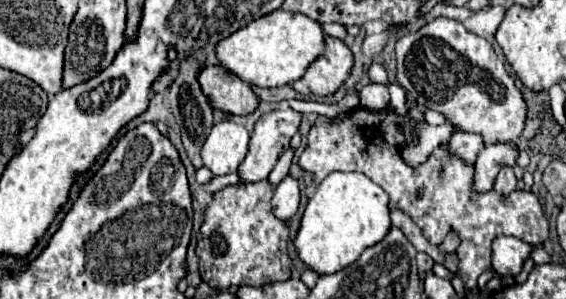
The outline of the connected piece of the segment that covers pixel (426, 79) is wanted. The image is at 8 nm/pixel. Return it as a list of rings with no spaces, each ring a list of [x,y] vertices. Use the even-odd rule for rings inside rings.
[[[434,18],[420,30],[402,36],[396,42],[398,58],[398,84],[412,92],[420,104],[448,116],[450,124],[458,126],[460,132],[480,132],[486,144],[510,142],[520,136],[526,122],[526,104],[520,90],[514,86],[512,74],[506,68],[504,56],[496,52],[492,42],[468,32],[458,20]]]

